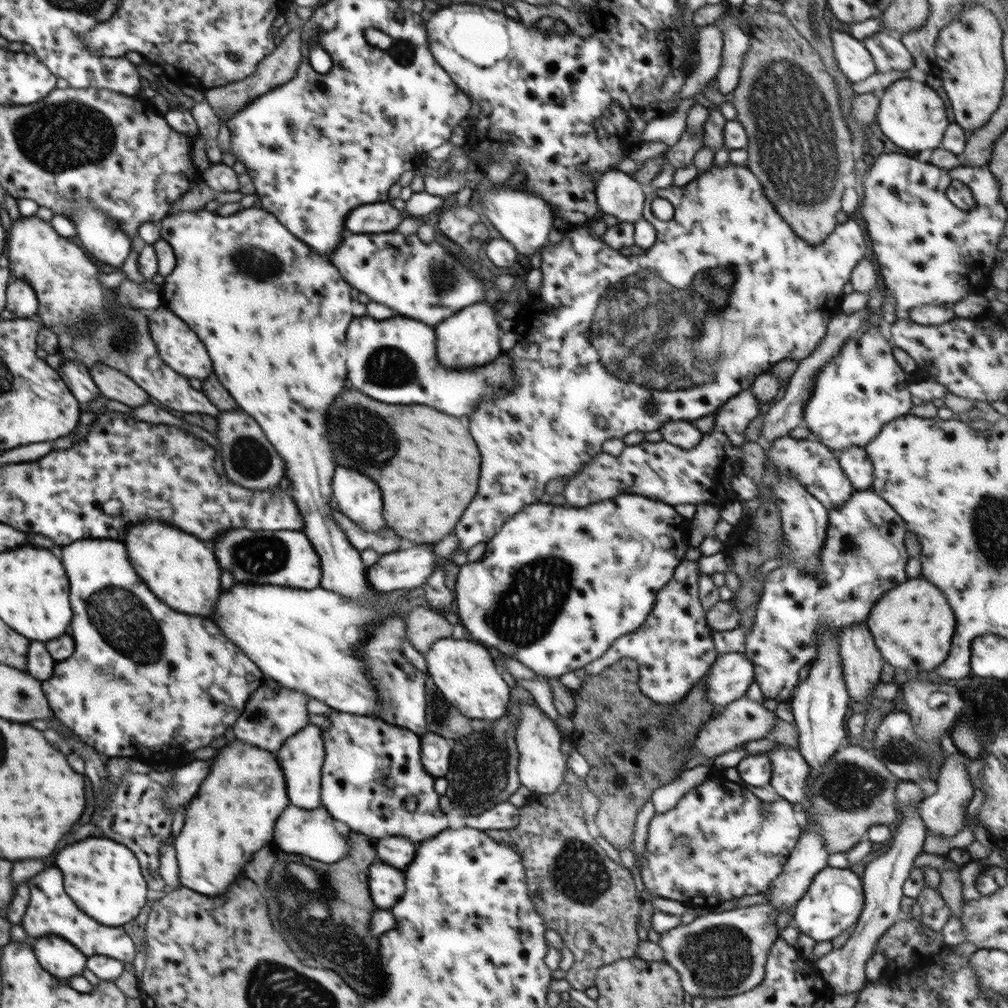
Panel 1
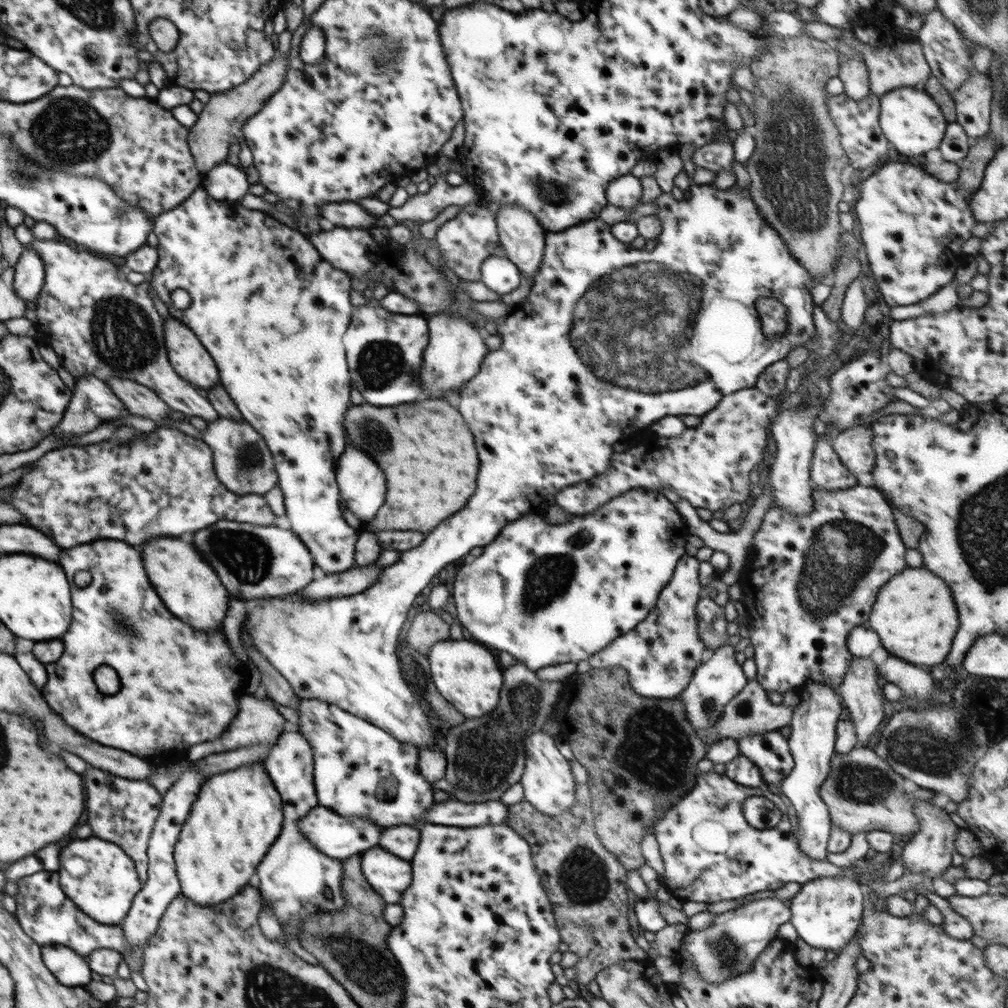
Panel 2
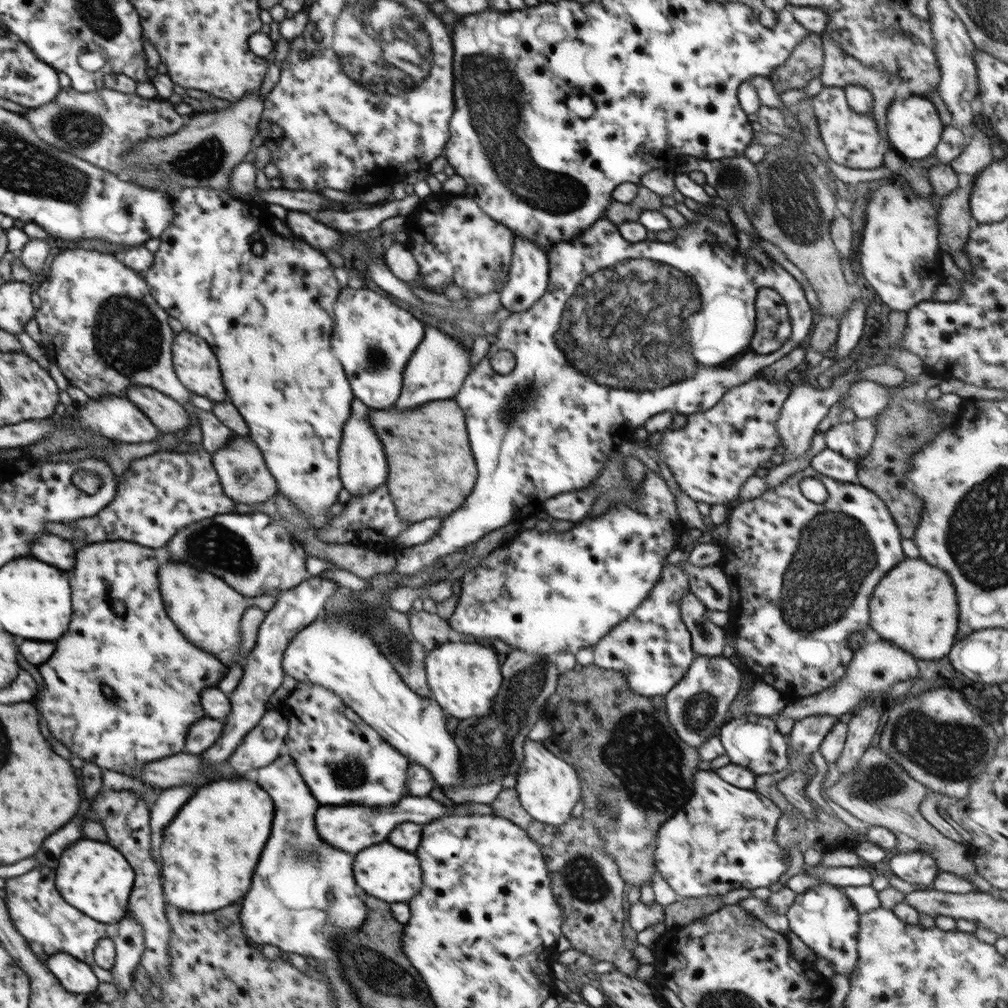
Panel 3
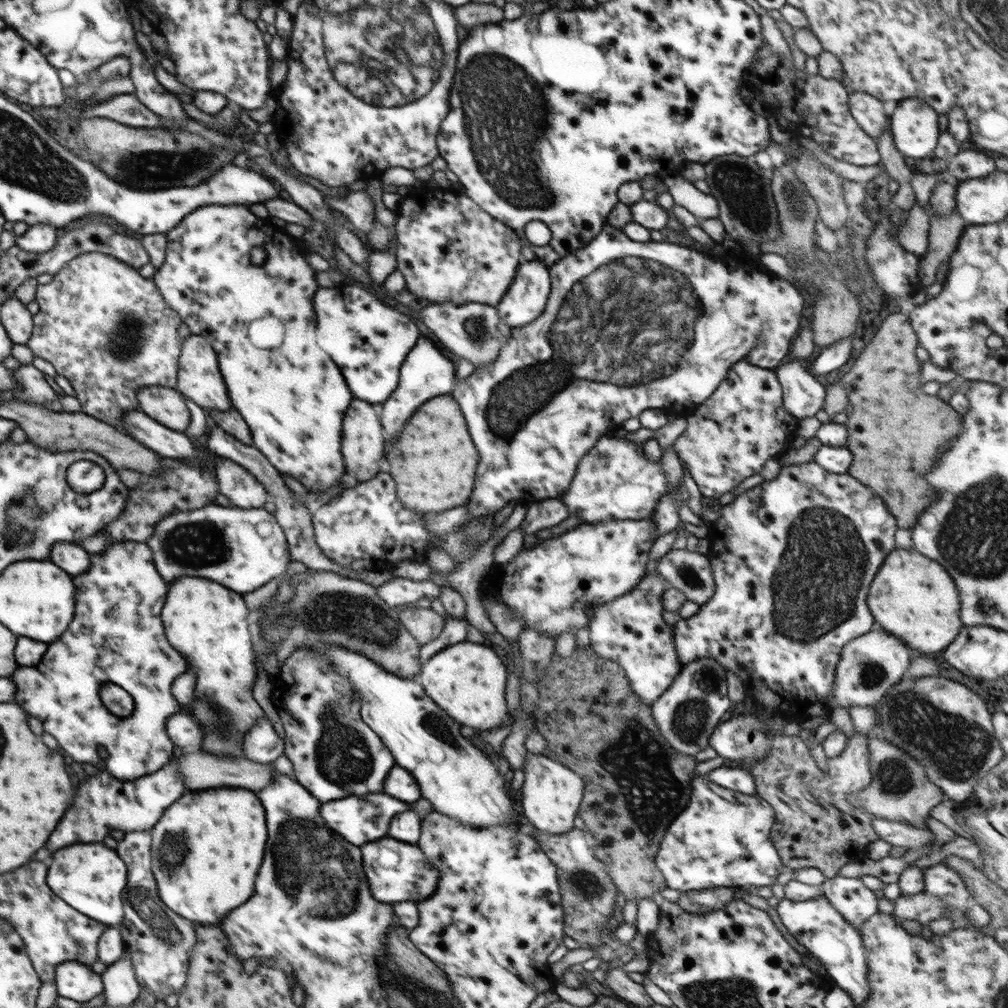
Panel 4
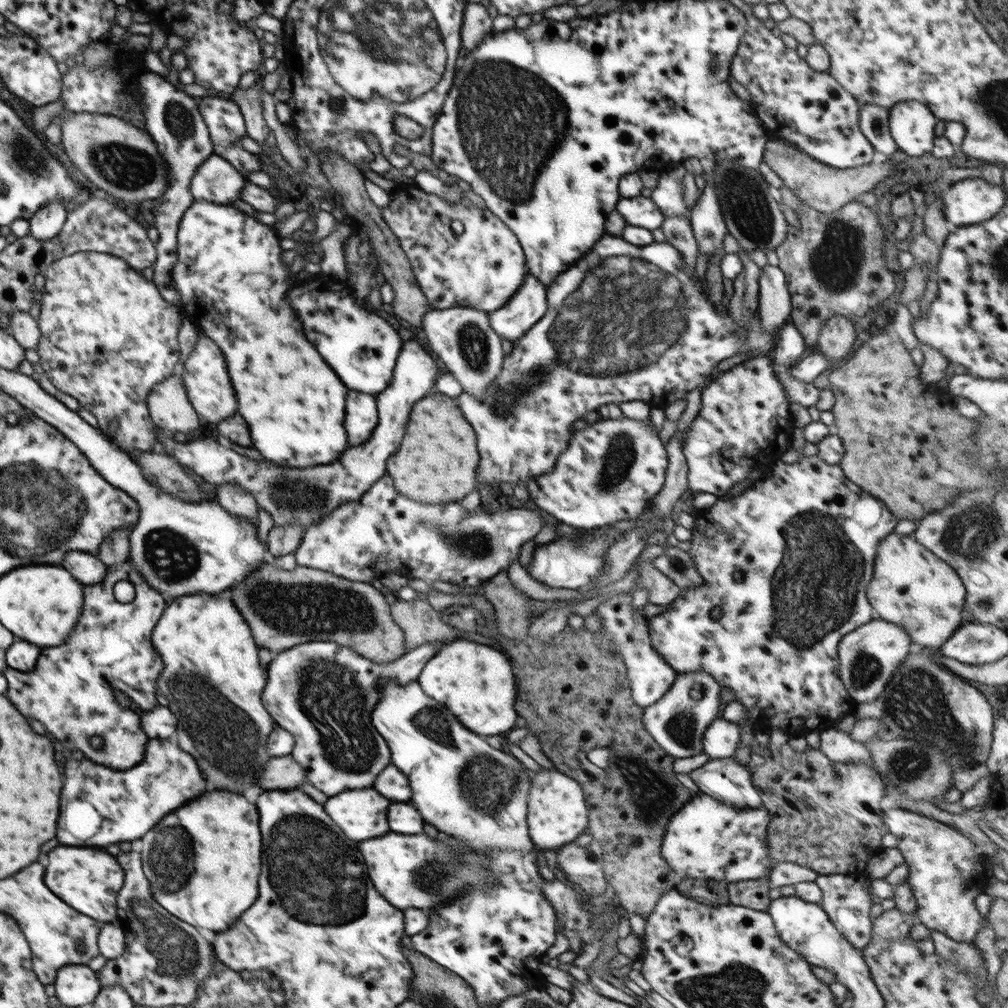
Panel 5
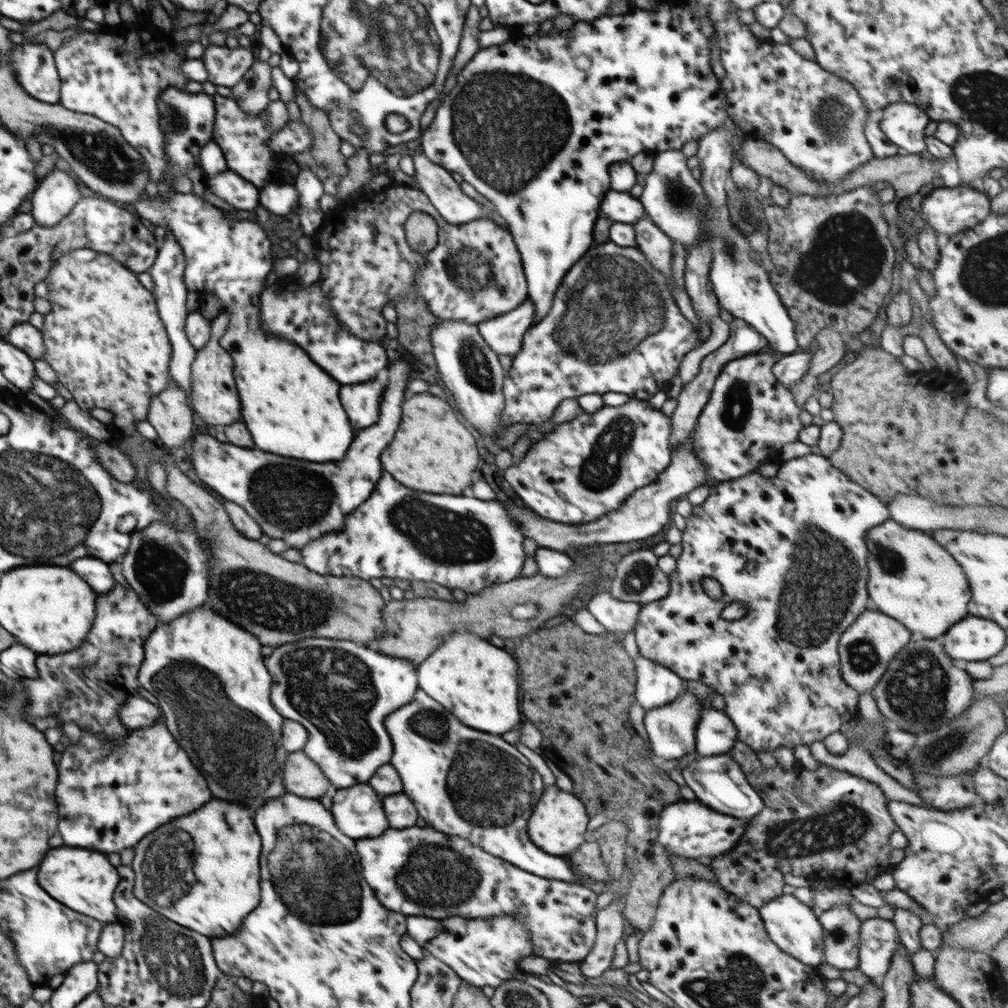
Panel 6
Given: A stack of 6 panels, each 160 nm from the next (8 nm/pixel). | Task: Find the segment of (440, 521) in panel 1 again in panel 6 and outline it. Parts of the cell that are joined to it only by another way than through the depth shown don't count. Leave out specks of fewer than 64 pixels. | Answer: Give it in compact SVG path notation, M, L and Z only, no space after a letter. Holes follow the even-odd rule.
M414 394L402 406L402 424L396 432L396 440L382 454L382 466L388 470L400 484L412 490L430 492L430 494L462 494L472 484L472 472L476 470L480 456L476 450L476 440L470 430L458 420L452 406L432 394Z

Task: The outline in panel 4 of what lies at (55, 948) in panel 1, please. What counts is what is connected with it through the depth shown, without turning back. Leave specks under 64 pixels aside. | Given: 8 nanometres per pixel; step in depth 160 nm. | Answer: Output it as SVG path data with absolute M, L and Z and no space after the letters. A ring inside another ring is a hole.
M80 962L58 964L55 978L58 996L78 1003L88 1003L104 991L101 976Z

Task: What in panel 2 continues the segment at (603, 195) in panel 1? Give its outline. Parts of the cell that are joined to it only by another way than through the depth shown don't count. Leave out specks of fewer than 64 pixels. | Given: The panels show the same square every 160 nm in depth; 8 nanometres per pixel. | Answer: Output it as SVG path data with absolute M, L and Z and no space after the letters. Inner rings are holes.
M631 173L615 178L606 187L607 204L613 204L619 208L637 206L642 195L643 186L641 180Z

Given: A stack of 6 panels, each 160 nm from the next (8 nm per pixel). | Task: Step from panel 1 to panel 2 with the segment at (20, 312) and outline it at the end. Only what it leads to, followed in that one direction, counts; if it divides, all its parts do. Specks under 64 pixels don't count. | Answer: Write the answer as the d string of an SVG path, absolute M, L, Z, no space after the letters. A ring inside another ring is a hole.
M25 248L14 268L14 292L24 301L36 301L46 276L39 254L31 248Z

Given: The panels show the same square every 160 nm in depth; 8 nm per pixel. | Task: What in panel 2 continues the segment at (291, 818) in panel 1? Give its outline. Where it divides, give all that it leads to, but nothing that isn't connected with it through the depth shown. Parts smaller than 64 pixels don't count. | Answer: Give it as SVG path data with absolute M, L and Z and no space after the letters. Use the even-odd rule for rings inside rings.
M320 804L300 819L297 827L303 837L309 840L322 854L341 861L350 858L352 855L362 853L372 846L377 846L381 832L384 830L382 826L374 824L367 818L340 816Z

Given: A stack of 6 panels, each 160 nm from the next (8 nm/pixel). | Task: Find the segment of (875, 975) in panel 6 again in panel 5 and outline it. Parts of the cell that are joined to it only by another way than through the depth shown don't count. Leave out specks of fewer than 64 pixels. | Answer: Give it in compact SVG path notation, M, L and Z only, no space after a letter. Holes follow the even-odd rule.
M898 907L883 911L878 918L872 920L872 939L901 939L910 936L911 928L918 921L917 911L904 914Z

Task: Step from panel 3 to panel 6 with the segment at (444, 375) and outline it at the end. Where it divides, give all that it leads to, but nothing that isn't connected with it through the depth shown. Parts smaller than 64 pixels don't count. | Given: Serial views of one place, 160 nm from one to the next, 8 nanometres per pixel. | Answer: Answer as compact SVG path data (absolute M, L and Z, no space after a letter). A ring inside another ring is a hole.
M399 359L389 366L388 384L386 384L386 390L382 396L380 418L374 426L360 429L342 460L318 463L294 460L294 458L280 458L276 454L264 454L258 448L248 449L218 441L212 432L208 435L201 434L194 437L192 452L185 457L185 461L188 466L196 470L198 477L206 486L226 501L232 501L234 504L242 506L246 510L246 514L258 522L264 534L270 536L271 539L284 540L288 548L302 550L308 542L322 538L323 534L335 534L336 531L339 531L344 526L344 520L348 518L348 514L352 514L352 510L362 506L372 495L375 483L378 483L382 476L380 454L394 440L394 430L398 430L398 426L400 426L400 420L402 420L400 406L404 404L404 392L411 379L408 360Z

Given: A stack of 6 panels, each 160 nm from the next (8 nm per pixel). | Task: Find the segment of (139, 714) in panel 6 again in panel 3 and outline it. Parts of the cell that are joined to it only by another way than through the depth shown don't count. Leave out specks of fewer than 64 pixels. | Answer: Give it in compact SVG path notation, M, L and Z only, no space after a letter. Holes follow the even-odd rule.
M204 717L204 720L196 721L192 730L188 732L185 742L187 754L200 755L207 748L210 748L220 738L224 730L225 721L221 719L212 720L210 717Z

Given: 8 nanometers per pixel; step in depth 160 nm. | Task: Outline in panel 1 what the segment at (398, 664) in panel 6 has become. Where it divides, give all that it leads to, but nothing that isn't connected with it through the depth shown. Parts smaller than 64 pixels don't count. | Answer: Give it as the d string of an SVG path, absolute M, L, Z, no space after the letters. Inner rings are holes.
M620 494L614 499L604 500L586 508L568 508L552 503L544 504L536 500L534 504L526 506L520 510L520 513L512 516L496 531L486 544L486 552L479 561L468 561L460 565L455 583L460 624L470 632L474 640L482 642L488 648L496 648L498 652L506 654L506 658L516 658L537 675L552 679L585 667L602 657L619 636L638 630L646 622L648 614L652 612L656 593L671 580L676 566L684 561L686 551L690 547L688 539L690 529L692 529L692 520L678 514L672 506L634 494ZM334 709L332 715L326 717L330 719L332 725L329 728L322 728L322 738L326 755L324 755L324 764L322 767L321 803L326 806L327 812L336 820L336 822L347 830L366 835L372 841L386 836L405 836L408 840L411 840L416 844L440 834L440 832L448 827L446 813L439 805L439 794L435 789L435 777L424 768L421 761L421 737L414 734L411 730L402 729L399 726L388 724L382 719L366 715L348 714Z

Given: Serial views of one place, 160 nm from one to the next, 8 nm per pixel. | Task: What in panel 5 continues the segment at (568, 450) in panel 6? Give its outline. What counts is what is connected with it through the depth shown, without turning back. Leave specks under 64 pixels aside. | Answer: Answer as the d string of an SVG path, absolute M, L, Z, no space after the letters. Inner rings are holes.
M627 416L623 419L600 418L587 429L576 430L568 448L557 458L553 471L530 479L526 487L530 500L552 515L556 522L595 531L618 521L638 519L648 501L663 488L668 463L667 450L660 440L659 430L655 429L650 419L636 420Z

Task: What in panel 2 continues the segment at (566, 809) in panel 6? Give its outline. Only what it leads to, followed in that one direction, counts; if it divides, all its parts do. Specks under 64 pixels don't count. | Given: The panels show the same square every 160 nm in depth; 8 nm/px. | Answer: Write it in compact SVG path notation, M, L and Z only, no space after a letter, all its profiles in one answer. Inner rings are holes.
M540 729L530 734L524 740L526 748L526 761L520 784L523 786L525 800L541 813L556 817L569 809L576 802L574 794L576 790L576 781L570 767L569 761L557 747L558 737Z

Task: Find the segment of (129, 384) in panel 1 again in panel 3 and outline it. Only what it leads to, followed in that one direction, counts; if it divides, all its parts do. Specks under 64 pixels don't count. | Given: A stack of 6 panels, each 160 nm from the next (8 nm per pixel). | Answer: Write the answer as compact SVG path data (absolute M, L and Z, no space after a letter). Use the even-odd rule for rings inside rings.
M132 385L125 390L125 397L133 402L164 433L176 433L190 427L190 413L173 398L149 386Z

